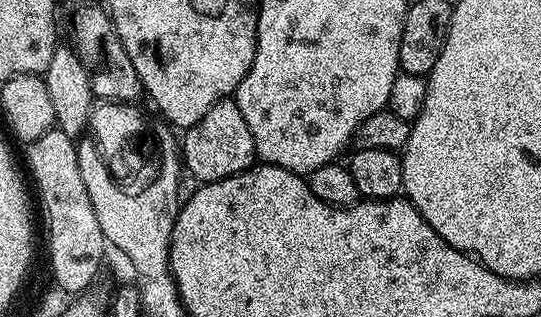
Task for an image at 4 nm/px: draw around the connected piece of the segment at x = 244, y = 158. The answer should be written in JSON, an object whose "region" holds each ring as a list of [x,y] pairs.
{"region":[[[226,98],[215,102],[199,122],[184,129],[180,141],[180,154],[183,168],[201,184],[210,184],[223,178],[231,178],[235,174],[245,172],[253,167],[257,160],[255,142],[251,138],[251,130],[243,119],[236,99]]]}

